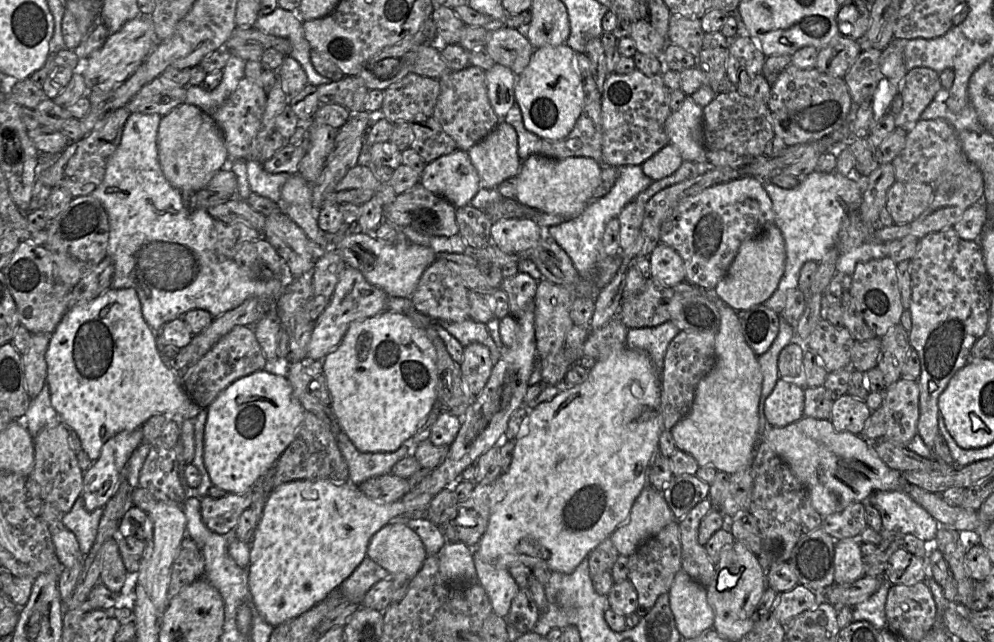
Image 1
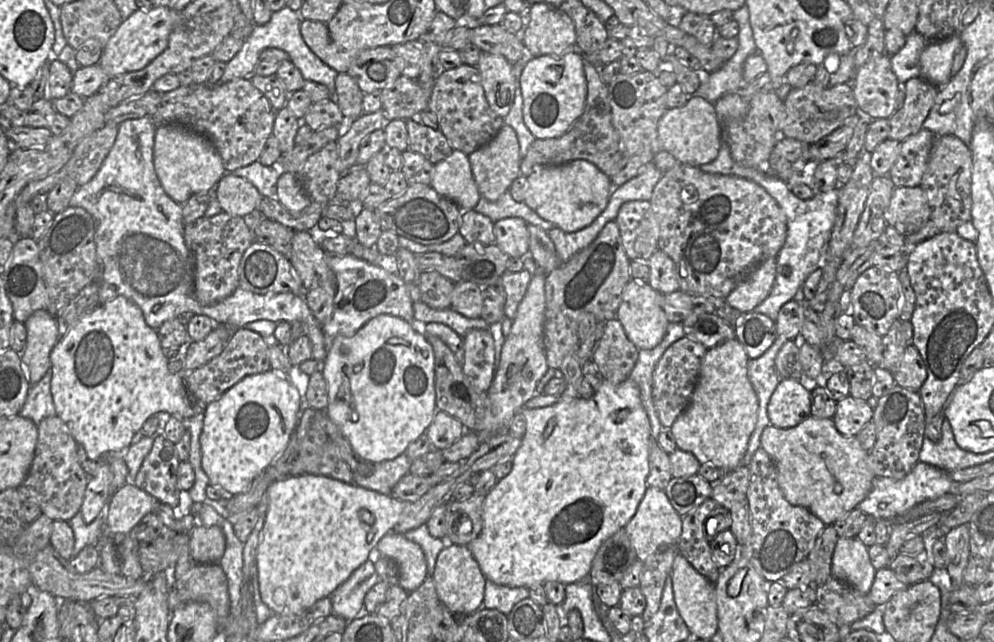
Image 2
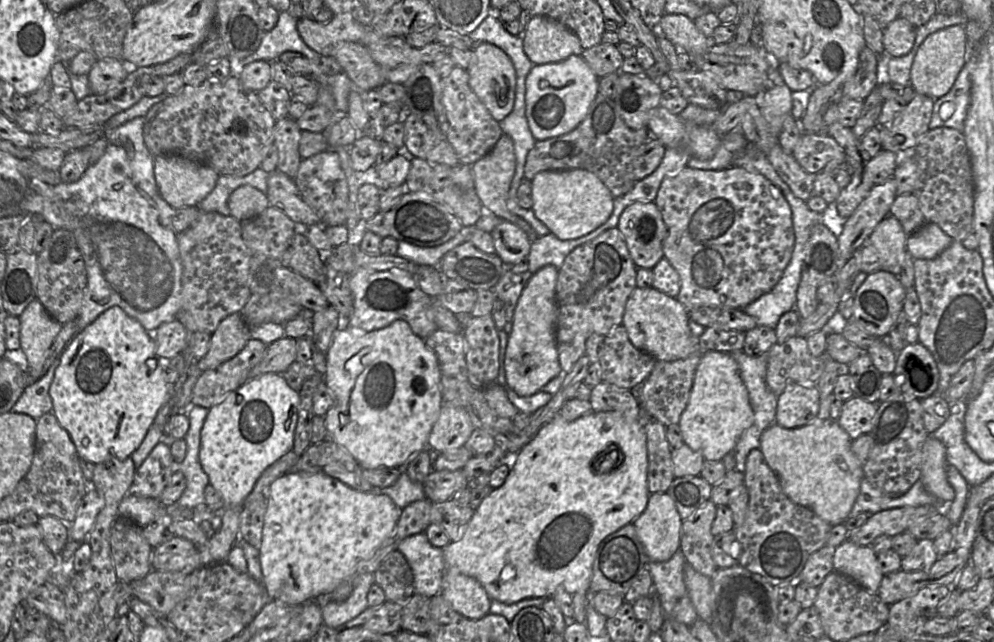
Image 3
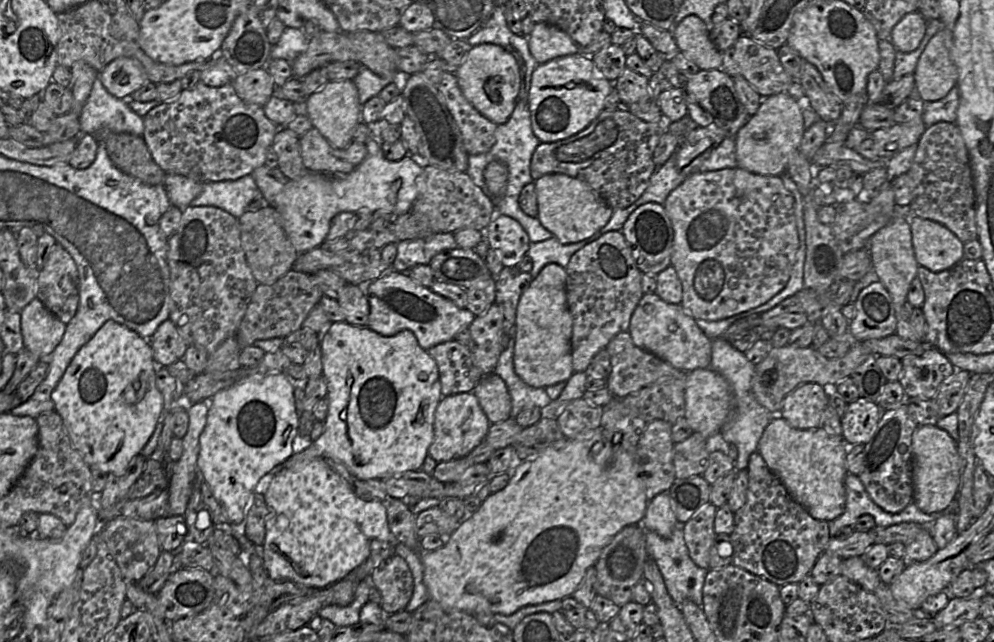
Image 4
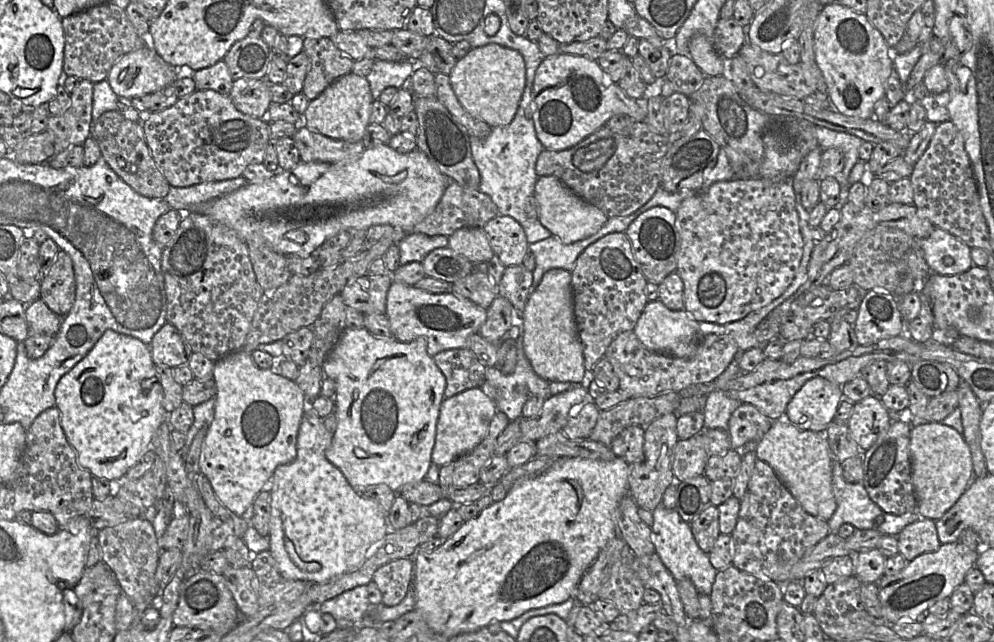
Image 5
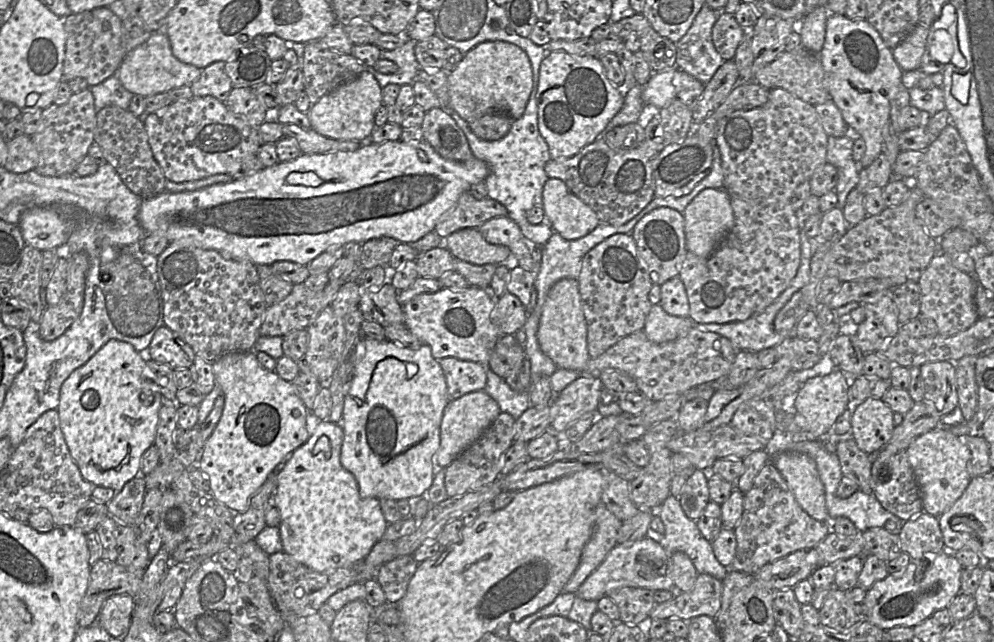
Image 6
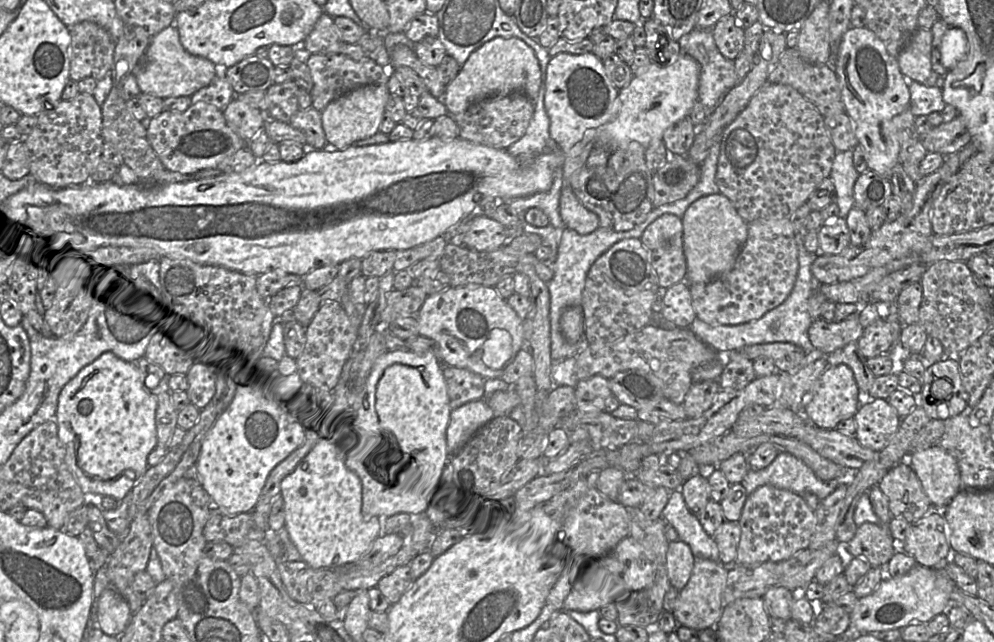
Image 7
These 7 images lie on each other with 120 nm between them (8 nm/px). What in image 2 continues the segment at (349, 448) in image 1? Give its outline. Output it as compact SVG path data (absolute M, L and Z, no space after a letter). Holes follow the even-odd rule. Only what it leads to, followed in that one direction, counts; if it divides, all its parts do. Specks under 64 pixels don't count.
M403 453L393 460L374 463L371 474L353 474L354 484L384 495L391 495L398 481L410 473L411 462L407 454Z

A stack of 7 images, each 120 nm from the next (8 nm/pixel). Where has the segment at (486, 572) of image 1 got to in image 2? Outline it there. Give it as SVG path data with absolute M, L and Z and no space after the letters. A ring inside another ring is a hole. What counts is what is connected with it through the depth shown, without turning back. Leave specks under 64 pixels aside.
M486 579L482 607L498 610L507 616L515 604L526 598L529 598L528 588L498 585Z

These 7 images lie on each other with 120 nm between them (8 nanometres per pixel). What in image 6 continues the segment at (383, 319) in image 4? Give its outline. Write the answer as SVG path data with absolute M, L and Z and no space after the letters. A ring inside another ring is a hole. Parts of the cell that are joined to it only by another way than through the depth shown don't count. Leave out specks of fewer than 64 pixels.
M469 286L465 289L442 288L441 290L435 293L419 294L402 306L402 310L404 314L404 324L412 332L412 334L414 334L422 343L427 344L431 347L432 356L436 360L446 358L446 357L455 357L460 360L477 362L482 364L484 367L488 367L490 355L498 339L502 335L508 335L508 334L501 333L499 327L496 324L496 314L495 314L496 299L493 299L491 294L492 294L491 287L480 288L480 287L474 287L474 286Z

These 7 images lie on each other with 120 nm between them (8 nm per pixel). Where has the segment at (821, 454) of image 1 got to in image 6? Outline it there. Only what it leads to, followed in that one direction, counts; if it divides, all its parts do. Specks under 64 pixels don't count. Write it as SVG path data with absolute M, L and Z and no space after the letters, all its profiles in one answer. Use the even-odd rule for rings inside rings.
M785 451L772 456L771 461L802 509L816 520L830 522L824 485L814 460L802 453Z

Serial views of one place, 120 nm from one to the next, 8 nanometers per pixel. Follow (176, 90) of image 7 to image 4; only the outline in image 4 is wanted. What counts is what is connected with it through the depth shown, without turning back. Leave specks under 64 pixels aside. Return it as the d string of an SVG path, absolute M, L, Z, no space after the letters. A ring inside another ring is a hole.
M119 57L110 62L97 77L113 96L123 99L150 82L141 63L136 59Z

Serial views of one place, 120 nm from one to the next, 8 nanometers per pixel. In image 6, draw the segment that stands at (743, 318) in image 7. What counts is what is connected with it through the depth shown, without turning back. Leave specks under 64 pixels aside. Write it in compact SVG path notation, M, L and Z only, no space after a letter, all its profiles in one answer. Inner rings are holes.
M731 198L731 206L735 218L734 226L724 241L715 250L715 252L709 257L702 258L688 251L681 265L679 277L681 278L687 292L690 307L689 316L692 318L692 320L694 320L694 322L697 323L722 324L740 322L750 318L754 314L763 311L766 307L772 304L782 292L788 288L796 276L798 268L800 266L801 246L798 219L796 212L793 210L790 204L786 204L785 206L759 206L758 204L752 204L740 198Z

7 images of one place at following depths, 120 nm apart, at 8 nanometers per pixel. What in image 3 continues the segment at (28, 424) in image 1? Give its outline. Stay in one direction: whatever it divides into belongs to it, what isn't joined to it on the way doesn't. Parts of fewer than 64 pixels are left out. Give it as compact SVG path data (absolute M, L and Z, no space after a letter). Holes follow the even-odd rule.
M56 358L44 376L25 388L12 407L12 412L28 414L38 420L42 415L53 411L49 389L59 363L60 358Z

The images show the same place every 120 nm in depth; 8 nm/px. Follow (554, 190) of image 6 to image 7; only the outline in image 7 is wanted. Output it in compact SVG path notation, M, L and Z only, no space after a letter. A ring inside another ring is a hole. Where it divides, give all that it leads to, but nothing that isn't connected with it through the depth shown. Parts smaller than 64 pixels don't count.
M568 185L561 189L559 210L565 226L581 235L590 234L600 226L598 216L580 203Z

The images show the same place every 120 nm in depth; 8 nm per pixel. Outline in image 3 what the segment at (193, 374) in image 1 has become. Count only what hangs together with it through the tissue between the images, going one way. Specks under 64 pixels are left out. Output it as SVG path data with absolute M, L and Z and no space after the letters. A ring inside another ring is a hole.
M251 338L233 358L215 369L203 372L192 390L191 403L211 408L248 380L251 370L261 362L268 345Z

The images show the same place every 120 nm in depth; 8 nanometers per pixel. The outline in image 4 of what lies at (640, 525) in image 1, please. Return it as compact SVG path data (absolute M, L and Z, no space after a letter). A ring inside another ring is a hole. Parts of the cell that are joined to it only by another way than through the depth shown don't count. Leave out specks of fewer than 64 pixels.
M666 492L658 494L648 502L641 526L644 530L655 532L662 538L669 538L677 523L674 500Z

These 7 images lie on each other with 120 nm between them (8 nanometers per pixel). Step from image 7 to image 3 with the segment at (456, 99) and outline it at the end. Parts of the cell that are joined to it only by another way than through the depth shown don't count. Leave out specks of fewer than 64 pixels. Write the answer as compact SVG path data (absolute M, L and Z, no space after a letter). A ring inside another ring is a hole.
M475 44L472 57L466 68L469 85L479 100L498 122L506 118L513 109L516 91L516 73L508 55L494 44Z

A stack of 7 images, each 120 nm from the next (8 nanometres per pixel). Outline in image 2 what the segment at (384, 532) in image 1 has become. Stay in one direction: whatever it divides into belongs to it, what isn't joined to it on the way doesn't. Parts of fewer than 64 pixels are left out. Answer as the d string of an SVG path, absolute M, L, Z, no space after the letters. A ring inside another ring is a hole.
M395 531L387 533L376 546L376 553L392 559L398 568L399 584L408 593L418 589L427 577L426 558L421 547Z

